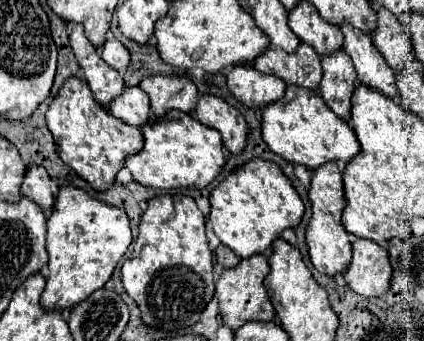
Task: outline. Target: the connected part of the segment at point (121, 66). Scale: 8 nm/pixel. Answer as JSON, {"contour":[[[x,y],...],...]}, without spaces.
{"contour":[[[109,32],[109,36],[107,36],[107,42],[103,44],[103,48],[101,48],[101,58],[111,66],[111,68],[115,68],[117,72],[125,72],[127,70],[127,66],[129,66],[129,52],[127,52],[127,48]]]}

